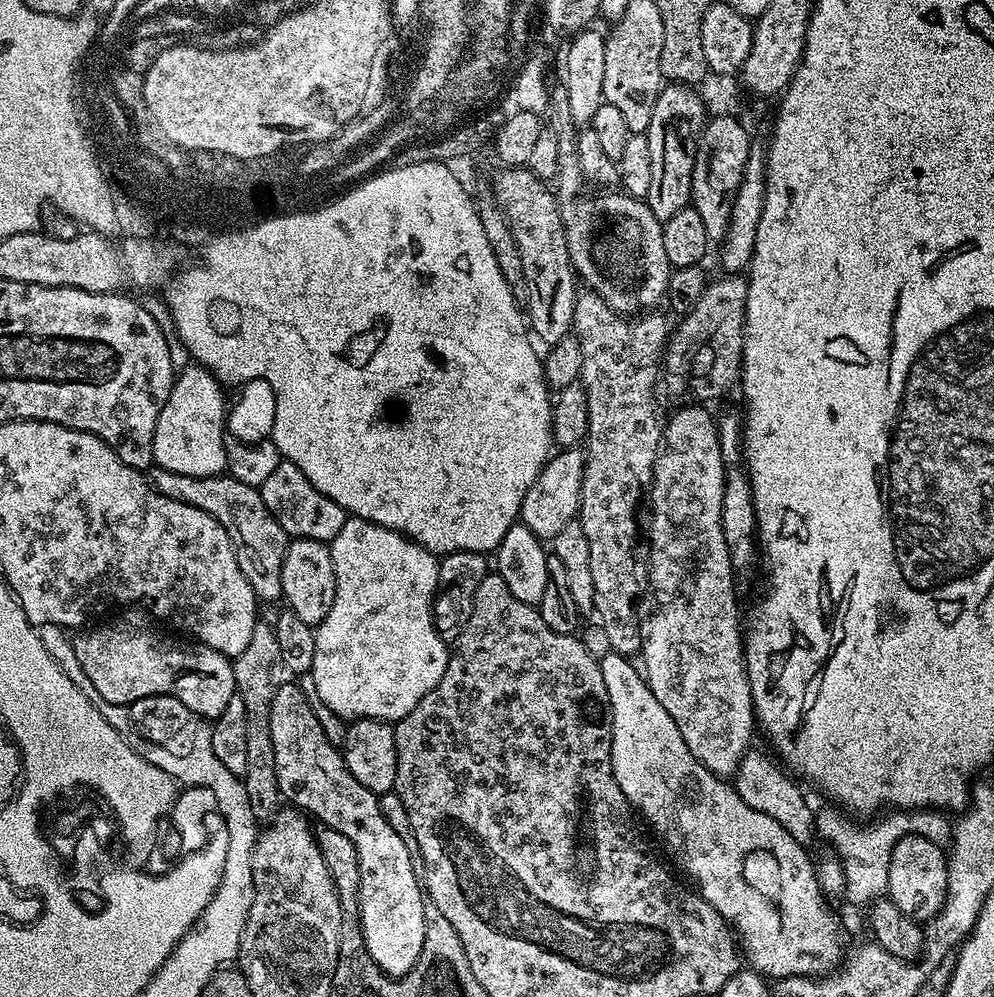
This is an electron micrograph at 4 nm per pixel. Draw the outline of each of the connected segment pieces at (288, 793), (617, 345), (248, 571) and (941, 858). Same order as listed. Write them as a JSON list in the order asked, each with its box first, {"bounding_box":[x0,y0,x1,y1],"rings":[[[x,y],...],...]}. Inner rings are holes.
[{"bounding_box":[270,682,425,978],"rings":[[[285,682],[274,694],[274,706],[270,706],[270,734],[274,737],[274,766],[278,770],[278,786],[280,795],[289,805],[303,810],[309,817],[320,819],[319,823],[326,828],[333,828],[354,844],[357,851],[358,874],[358,906],[360,907],[360,933],[364,935],[364,945],[374,958],[374,962],[384,971],[386,976],[399,978],[406,975],[418,962],[418,954],[422,954],[424,945],[424,905],[425,893],[422,891],[422,880],[412,869],[414,858],[410,850],[406,850],[402,838],[394,834],[390,822],[382,818],[382,810],[377,793],[366,790],[354,774],[344,765],[344,758],[339,747],[328,741],[316,712],[312,709],[313,701],[299,688],[296,682]]]},{"bounding_box":[572,290,670,658],"rings":[[[584,290],[577,295],[576,309],[572,319],[572,332],[578,338],[582,346],[582,370],[580,371],[579,383],[584,385],[586,390],[586,406],[590,410],[590,420],[588,422],[588,436],[582,445],[584,454],[584,477],[582,478],[582,498],[580,499],[580,510],[578,522],[582,530],[586,530],[586,542],[590,542],[590,574],[594,577],[594,612],[600,615],[600,624],[604,627],[604,636],[608,639],[607,647],[611,651],[619,652],[621,656],[629,658],[635,657],[642,648],[642,624],[636,621],[636,599],[640,596],[640,591],[646,588],[646,564],[636,553],[636,507],[641,507],[646,496],[646,486],[652,483],[652,465],[656,463],[657,455],[662,447],[662,424],[656,421],[656,416],[652,413],[652,379],[662,364],[662,349],[670,335],[670,324],[659,316],[659,311],[652,310],[647,314],[637,315],[635,318],[625,318],[621,313],[615,312],[606,302],[591,290]]]},{"bounding_box":[147,467,289,601],"rings":[[[158,467],[147,473],[149,484],[157,488],[166,498],[174,498],[183,504],[206,510],[230,534],[240,569],[246,574],[246,582],[254,590],[257,601],[277,600],[282,597],[282,562],[288,549],[289,536],[278,526],[278,522],[266,510],[259,488],[246,486],[232,476],[191,476],[174,474]]]},{"bounding_box":[887,836,948,922],"rings":[[[904,836],[893,846],[887,899],[917,921],[927,922],[944,907],[948,889],[948,857],[945,849],[924,837]]]}]

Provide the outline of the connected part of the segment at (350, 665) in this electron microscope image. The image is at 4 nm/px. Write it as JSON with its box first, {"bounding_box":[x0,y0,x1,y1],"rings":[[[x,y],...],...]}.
{"bounding_box":[310,516,450,722],"rings":[[[357,516],[345,519],[342,530],[338,530],[336,537],[330,542],[332,550],[332,561],[334,562],[334,578],[336,579],[336,589],[334,590],[334,606],[330,606],[330,614],[321,624],[315,625],[316,641],[314,642],[314,666],[310,673],[312,684],[316,687],[315,699],[325,704],[336,716],[345,716],[345,721],[353,720],[383,720],[385,722],[395,722],[406,718],[434,686],[438,686],[438,678],[446,670],[446,662],[450,651],[449,645],[444,645],[441,633],[438,631],[434,619],[434,597],[438,592],[440,583],[440,566],[437,557],[433,553],[427,552],[422,545],[416,544],[403,536],[400,532],[395,532],[389,528],[383,528],[377,524],[371,524],[369,520],[363,520]]]}

